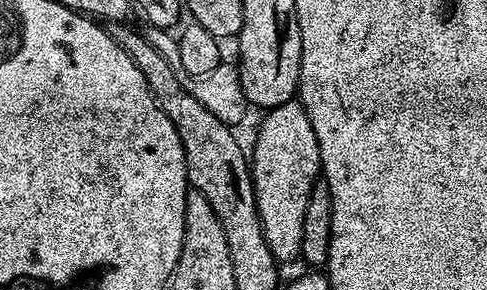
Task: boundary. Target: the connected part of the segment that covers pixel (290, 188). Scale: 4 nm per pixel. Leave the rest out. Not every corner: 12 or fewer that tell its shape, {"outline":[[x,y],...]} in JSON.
{"outline":[[299,101],[270,107],[251,147],[263,237],[297,259],[321,175]]}

